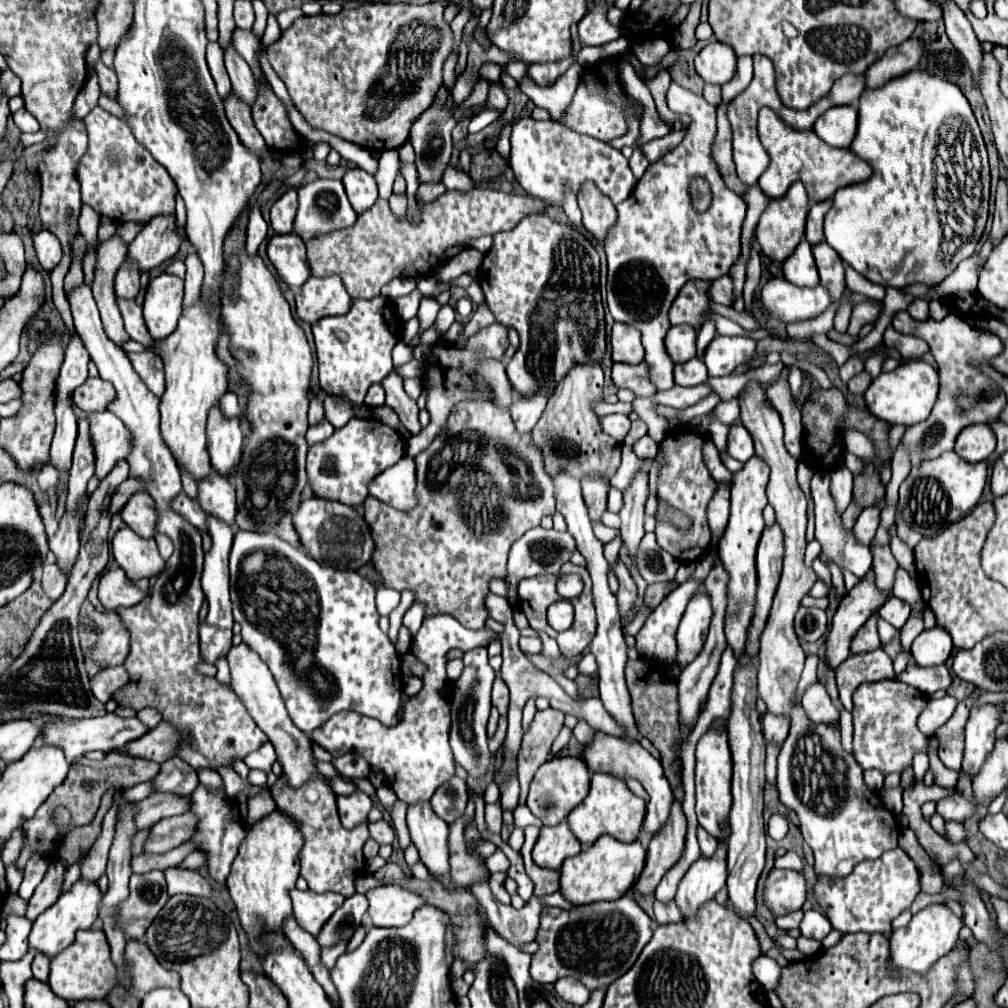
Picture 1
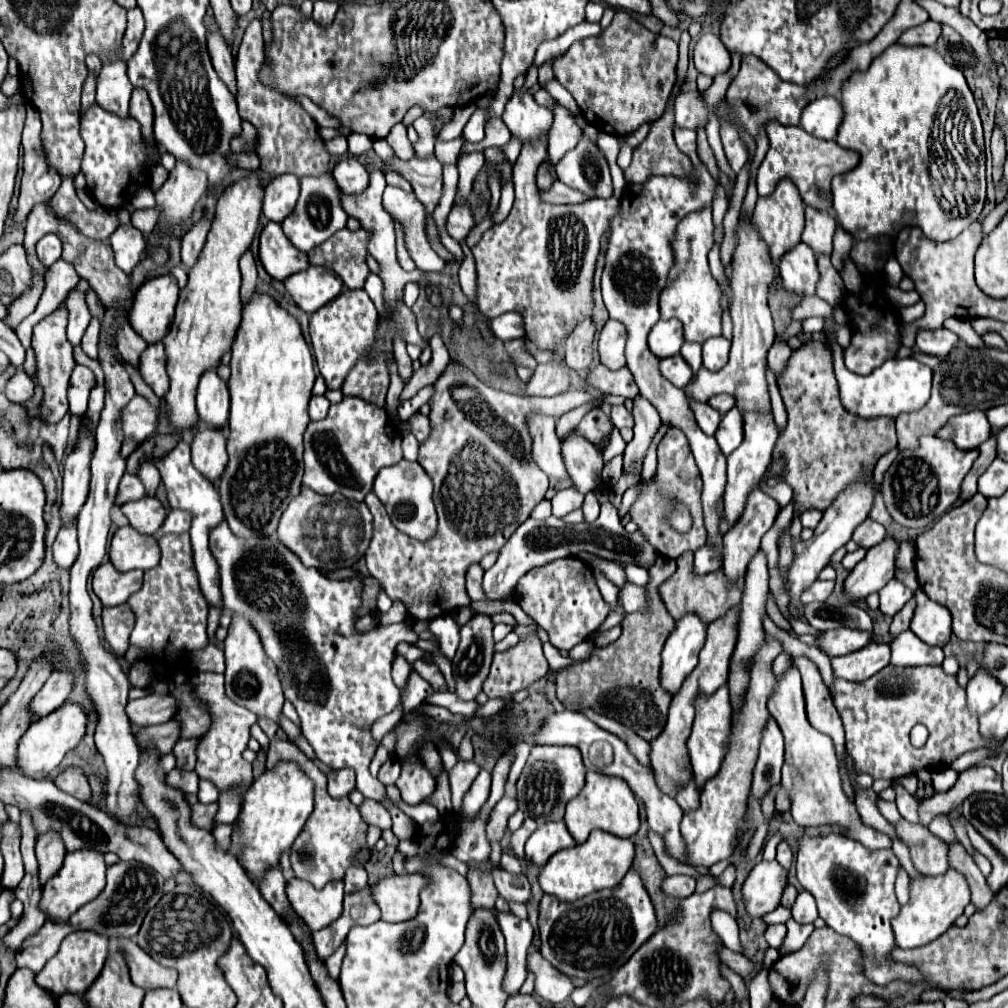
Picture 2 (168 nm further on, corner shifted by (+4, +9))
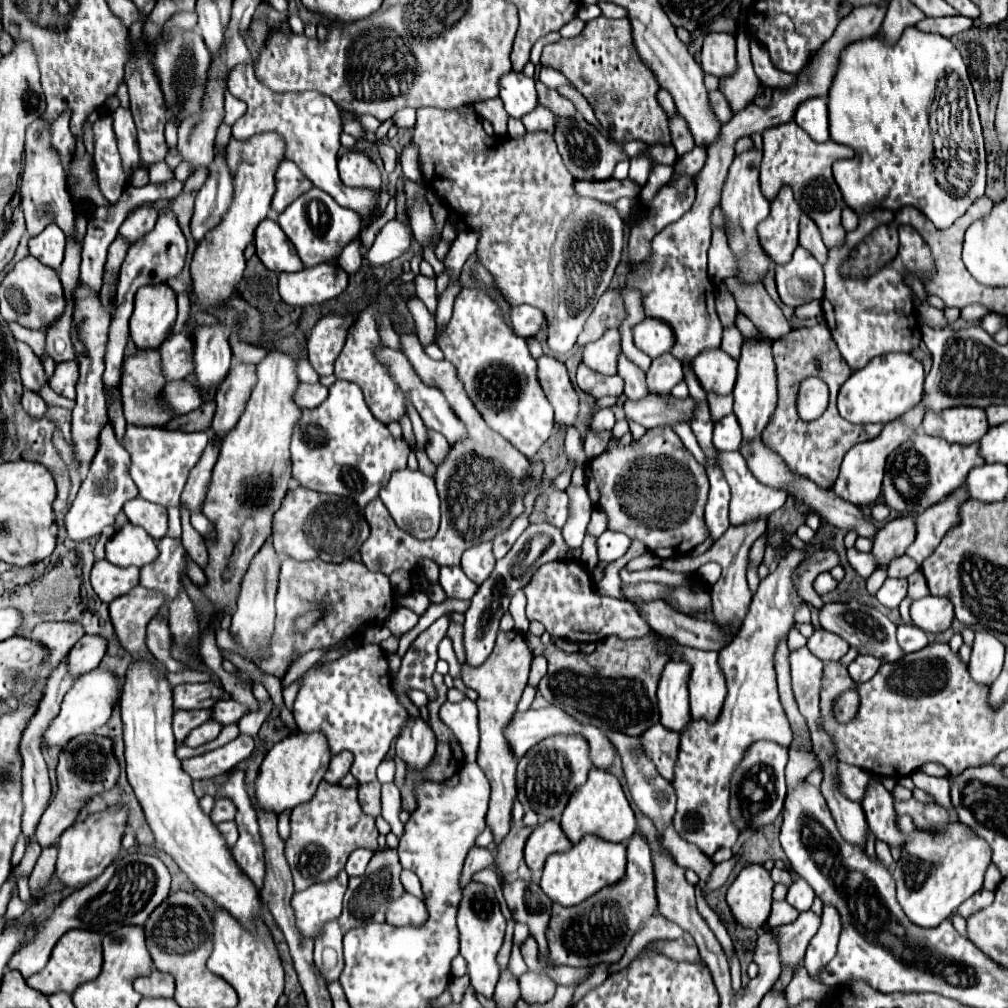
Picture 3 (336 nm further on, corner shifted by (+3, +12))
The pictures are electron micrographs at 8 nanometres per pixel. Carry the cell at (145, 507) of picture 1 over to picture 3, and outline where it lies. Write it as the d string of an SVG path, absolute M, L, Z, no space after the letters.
M136 497L124 505L124 513L130 519L130 523L146 529L156 541L162 539L162 535L166 535L168 531L168 513L162 505Z

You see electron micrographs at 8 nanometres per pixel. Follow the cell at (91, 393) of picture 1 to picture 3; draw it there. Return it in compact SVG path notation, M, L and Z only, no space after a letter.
M62 361L56 365L56 371L50 379L50 387L68 399L76 399L76 383L80 379L80 369L76 361Z

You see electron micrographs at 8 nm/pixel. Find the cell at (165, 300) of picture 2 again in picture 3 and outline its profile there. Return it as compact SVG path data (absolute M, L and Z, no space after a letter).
M166 283L140 287L130 317L130 337L138 347L162 345L176 321L176 293Z

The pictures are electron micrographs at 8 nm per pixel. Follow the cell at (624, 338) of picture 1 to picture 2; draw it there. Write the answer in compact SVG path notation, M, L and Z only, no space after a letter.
M607 320L599 334L597 342L597 352L599 352L599 362L607 366L609 370L619 370L625 366L625 326L617 320Z

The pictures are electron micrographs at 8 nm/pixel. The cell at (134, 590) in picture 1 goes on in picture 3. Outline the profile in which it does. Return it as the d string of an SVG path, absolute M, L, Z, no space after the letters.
M102 559L102 561L94 563L90 581L92 581L92 587L94 587L96 595L104 603L110 603L116 597L128 593L132 587L136 587L138 585L138 577L140 577L140 569L138 567L118 569L110 561Z

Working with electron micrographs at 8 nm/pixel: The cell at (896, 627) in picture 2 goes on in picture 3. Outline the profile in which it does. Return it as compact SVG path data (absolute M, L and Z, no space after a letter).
M920 569L908 577L908 583L910 583L910 587L908 587L908 597L910 597L912 601L928 595L928 585L926 585L926 579L924 579L924 575L922 575Z

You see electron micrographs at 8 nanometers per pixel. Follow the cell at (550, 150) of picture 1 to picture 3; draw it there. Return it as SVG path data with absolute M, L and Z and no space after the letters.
M506 73L500 83L500 99L504 101L504 109L510 117L522 119L532 109L538 107L538 95L534 87L534 79L522 73Z

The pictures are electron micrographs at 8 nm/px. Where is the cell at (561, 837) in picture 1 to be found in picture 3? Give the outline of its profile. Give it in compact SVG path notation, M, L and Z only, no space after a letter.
M546 821L538 825L526 841L524 861L530 869L542 869L548 855L558 851L568 851L572 841L564 835L558 821Z

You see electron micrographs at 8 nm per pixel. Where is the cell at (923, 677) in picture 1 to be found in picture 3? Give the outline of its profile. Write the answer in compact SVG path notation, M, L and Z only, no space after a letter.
M900 625L898 627L898 645L904 653L914 653L930 645L930 639L916 625Z

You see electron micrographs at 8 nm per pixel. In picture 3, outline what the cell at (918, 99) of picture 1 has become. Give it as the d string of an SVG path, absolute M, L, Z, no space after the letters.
M910 27L902 33L896 45L884 45L876 35L870 39L862 39L858 43L852 43L842 51L840 67L836 71L830 97L828 97L828 111L830 111L830 135L834 141L848 145L854 149L854 159L850 161L838 161L834 163L834 179L842 191L844 203L858 215L872 213L872 209L878 209L880 205L884 209L898 211L902 207L918 207L922 213L928 215L928 219L938 229L948 229L954 225L954 221L968 211L968 207L984 195L986 181L984 177L978 177L970 183L968 193L964 197L952 197L948 191L944 191L938 181L934 179L934 147L932 147L932 135L930 127L926 127L926 111L930 111L930 99L934 99L934 87L938 87L938 79L946 73L962 73L962 81L966 83L966 89L970 91L966 65L958 53L958 49L942 35L934 33L922 33L916 27Z

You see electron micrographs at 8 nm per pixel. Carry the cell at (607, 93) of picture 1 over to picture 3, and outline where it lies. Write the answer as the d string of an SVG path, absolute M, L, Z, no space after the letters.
M600 15L588 21L578 37L546 45L542 51L542 65L554 67L568 77L590 103L602 127L610 131L616 141L636 139L650 143L650 139L666 139L666 143L670 143L668 115L656 99L660 85L656 85L656 75L646 67L634 47L628 19L608 19Z

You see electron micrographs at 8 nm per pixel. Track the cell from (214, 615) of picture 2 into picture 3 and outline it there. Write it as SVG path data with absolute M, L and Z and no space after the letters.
M188 556L187 575L190 580L198 587L206 583L206 576L203 570Z

